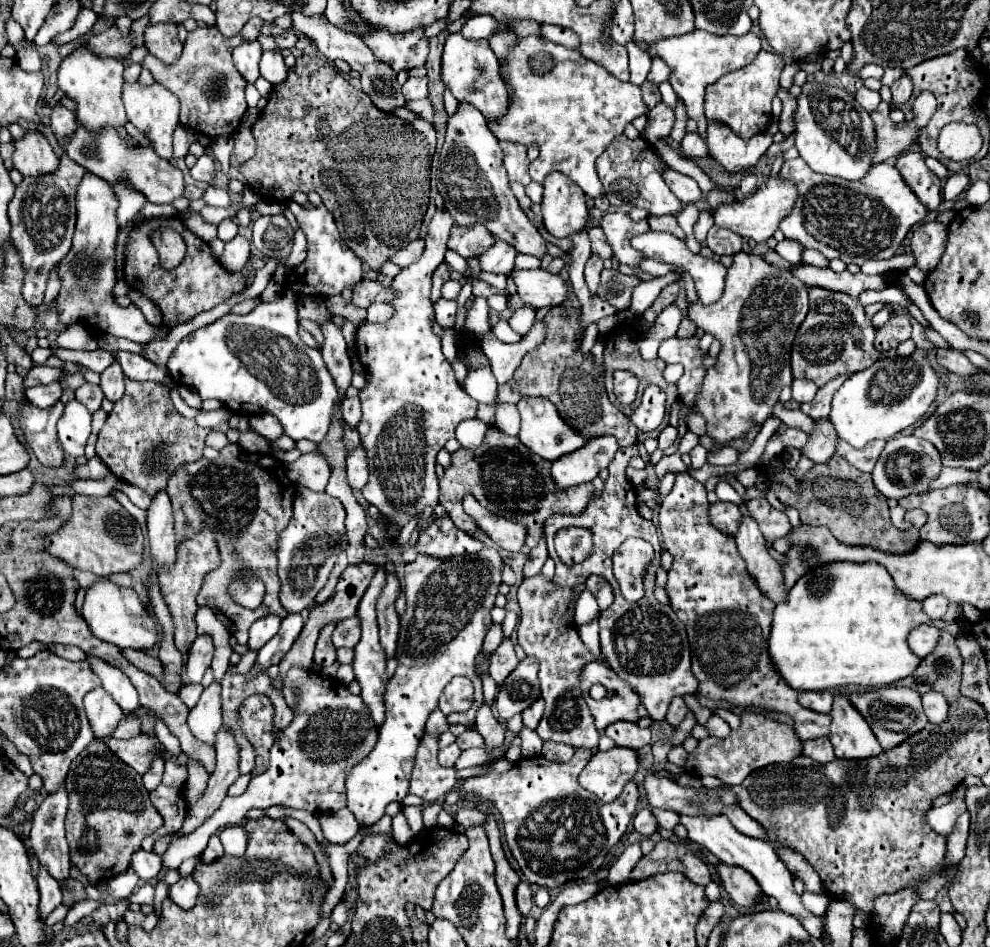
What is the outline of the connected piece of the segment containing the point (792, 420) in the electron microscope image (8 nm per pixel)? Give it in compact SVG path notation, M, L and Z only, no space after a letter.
M780 401L774 405L772 415L776 415L778 419L782 419L782 423L786 427L798 427L798 429L804 429L806 433L810 433L812 427L814 427L814 419L810 419L808 415L804 415L800 409L786 409Z

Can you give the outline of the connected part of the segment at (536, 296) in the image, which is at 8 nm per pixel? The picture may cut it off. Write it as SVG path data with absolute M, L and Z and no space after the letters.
M544 269L512 271L510 277L516 281L518 295L528 307L556 307L568 299L568 283L554 273Z

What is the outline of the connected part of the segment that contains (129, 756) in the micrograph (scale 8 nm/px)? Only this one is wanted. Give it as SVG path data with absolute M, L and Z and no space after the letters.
M140 733L134 739L128 741L120 741L110 737L108 747L112 749L112 753L116 757L120 757L128 767L132 767L134 771L138 771L140 775L144 775L150 769L150 763L156 755L164 755L160 751L160 743L156 737L148 737L144 733Z

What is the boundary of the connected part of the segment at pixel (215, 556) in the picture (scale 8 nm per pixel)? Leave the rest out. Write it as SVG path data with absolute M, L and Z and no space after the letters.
M202 529L192 539L184 539L178 545L176 563L172 567L158 571L160 591L162 591L164 601L172 613L172 619L174 619L174 643L180 653L186 653L190 649L192 641L196 639L196 623L194 623L194 615L198 609L196 595L202 587L204 575L210 573L212 569L218 569L218 565L220 565L220 551L216 545L216 537L214 537L212 529Z

